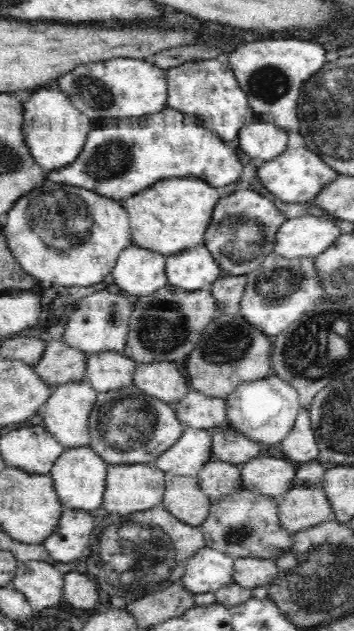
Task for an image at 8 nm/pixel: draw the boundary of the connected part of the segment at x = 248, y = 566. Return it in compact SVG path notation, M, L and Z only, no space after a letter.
M260 557L234 559L233 582L243 588L268 587L276 576L277 565L274 560Z

